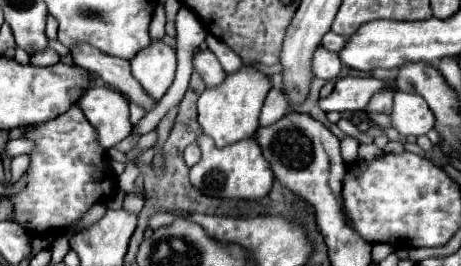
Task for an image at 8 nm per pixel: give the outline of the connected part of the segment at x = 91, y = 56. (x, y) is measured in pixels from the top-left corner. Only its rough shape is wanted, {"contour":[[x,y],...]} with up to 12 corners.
{"contour":[[86,42],[72,46],[76,66],[98,74],[130,102],[152,110],[128,60]]}

